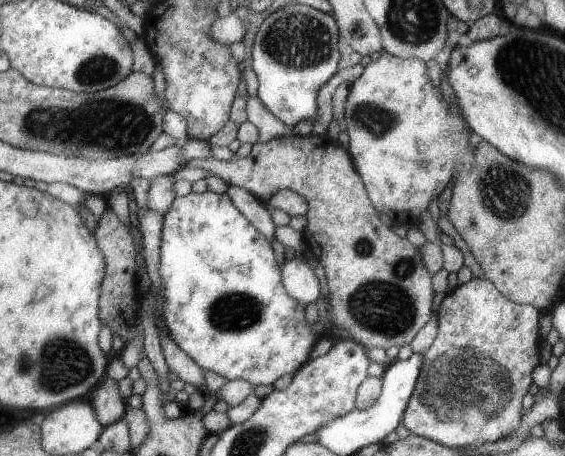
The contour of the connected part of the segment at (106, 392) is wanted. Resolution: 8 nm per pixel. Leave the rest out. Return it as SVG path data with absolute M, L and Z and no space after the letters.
M108 376L92 390L89 399L105 428L124 418L128 412L129 406L120 394L118 381Z

